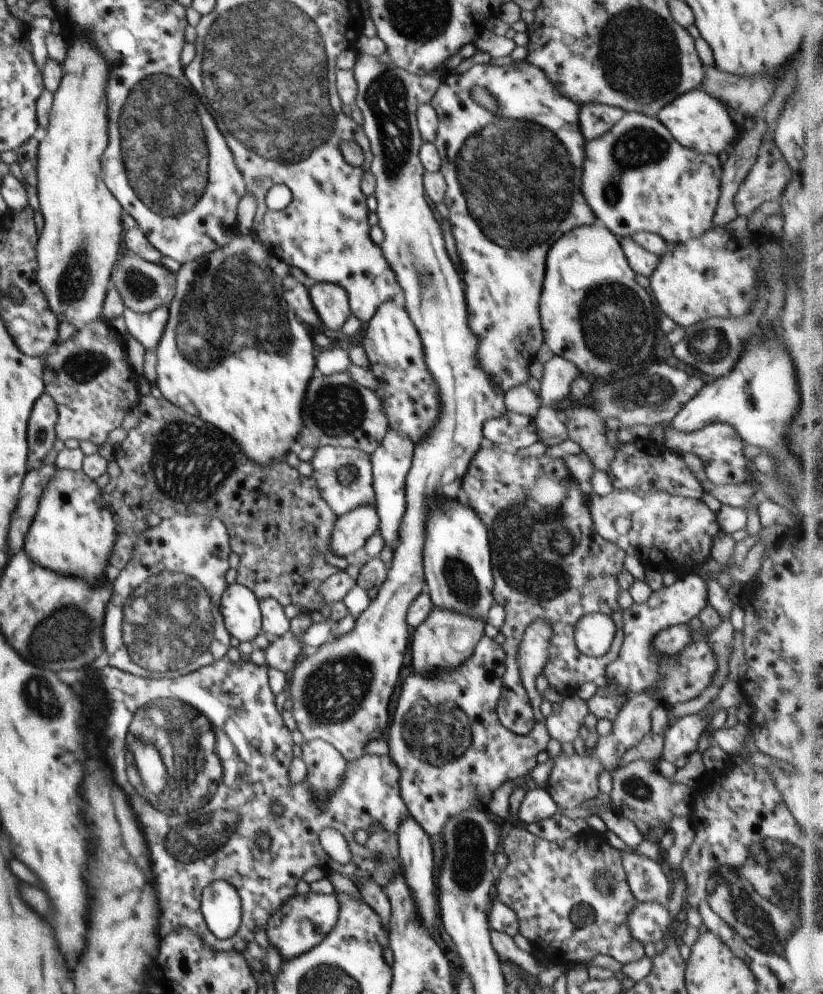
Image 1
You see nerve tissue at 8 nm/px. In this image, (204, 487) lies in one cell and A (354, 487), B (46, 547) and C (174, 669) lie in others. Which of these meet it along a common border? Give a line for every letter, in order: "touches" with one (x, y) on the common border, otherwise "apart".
A: touches (322, 496)
B: touches (116, 531)
C: touches (206, 515)

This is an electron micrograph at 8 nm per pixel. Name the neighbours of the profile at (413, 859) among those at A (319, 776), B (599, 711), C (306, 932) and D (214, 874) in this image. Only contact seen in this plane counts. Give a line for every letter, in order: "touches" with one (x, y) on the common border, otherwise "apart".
A: apart
B: apart
C: apart
D: touches (397, 840)

